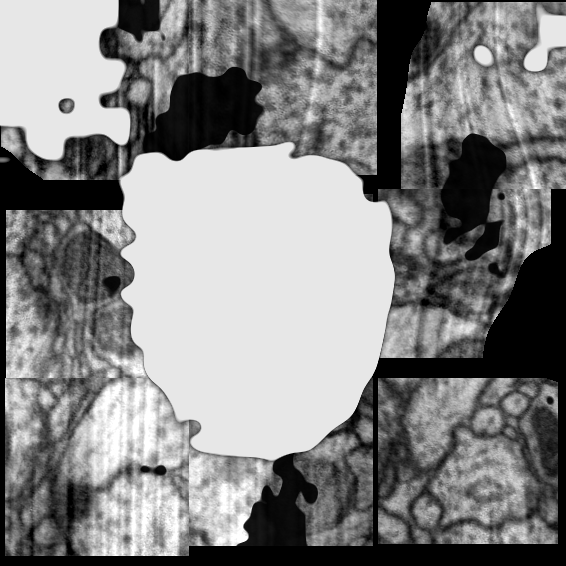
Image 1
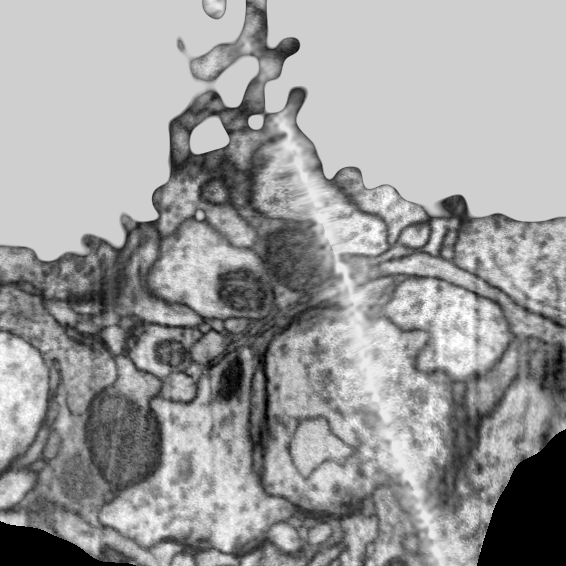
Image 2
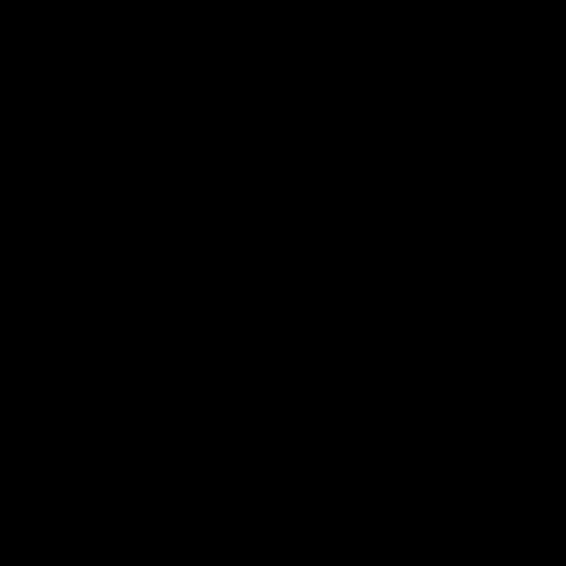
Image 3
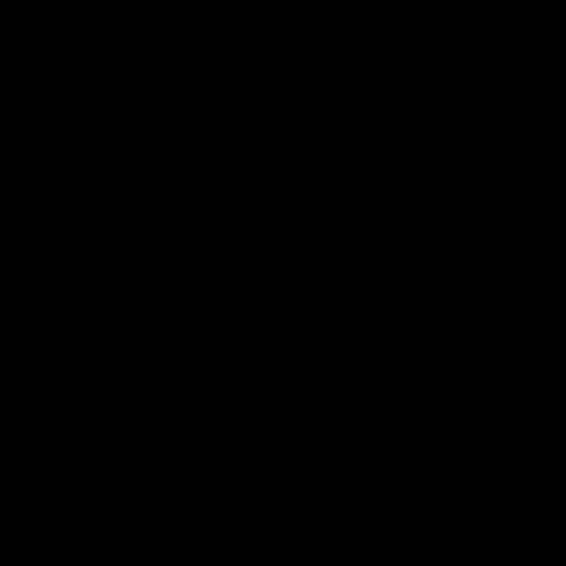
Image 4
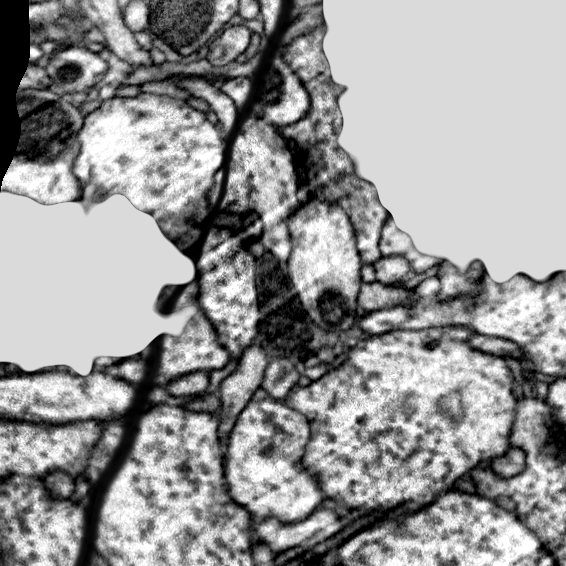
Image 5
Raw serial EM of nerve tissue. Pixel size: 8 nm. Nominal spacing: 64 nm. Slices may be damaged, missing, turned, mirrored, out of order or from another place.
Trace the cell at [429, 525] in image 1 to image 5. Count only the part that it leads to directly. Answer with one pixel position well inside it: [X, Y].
[197, 382]

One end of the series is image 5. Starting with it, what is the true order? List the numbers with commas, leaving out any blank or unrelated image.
5, 2, 1

